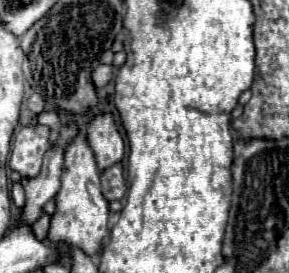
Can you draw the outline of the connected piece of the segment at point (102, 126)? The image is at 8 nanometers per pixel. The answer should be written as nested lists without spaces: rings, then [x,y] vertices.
[[[109,114],[95,116],[87,126],[87,140],[95,152],[99,170],[107,170],[113,164],[121,162],[125,154],[125,146],[119,130],[115,128],[113,116]]]

